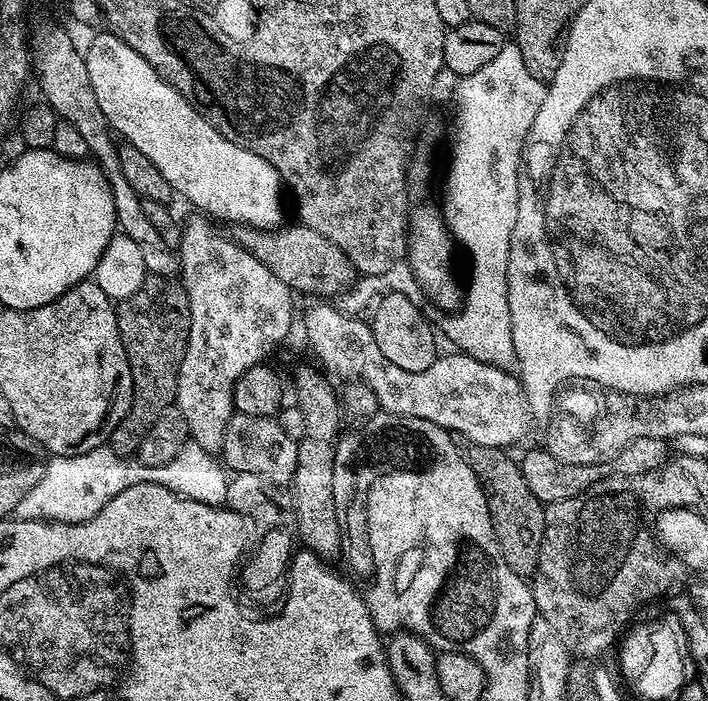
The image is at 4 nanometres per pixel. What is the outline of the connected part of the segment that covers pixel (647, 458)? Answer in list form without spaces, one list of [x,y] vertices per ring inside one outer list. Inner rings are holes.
[[[639,436],[607,464],[567,464],[551,456],[547,450],[528,452],[524,457],[519,457],[518,463],[522,470],[522,478],[526,478],[526,486],[530,486],[530,494],[534,494],[534,498],[538,498],[541,504],[547,506],[562,502],[566,498],[576,498],[600,480],[607,480],[613,476],[637,476],[658,470],[670,459],[668,448],[669,445],[665,441]]]

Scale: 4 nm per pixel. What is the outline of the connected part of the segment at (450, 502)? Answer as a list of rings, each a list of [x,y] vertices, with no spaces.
[[[434,422],[420,423],[420,428],[426,430],[426,436],[432,440],[438,456],[440,456],[440,476],[428,476],[428,478],[416,478],[414,484],[422,492],[394,492],[390,486],[394,486],[394,478],[382,478],[374,492],[369,492],[369,531],[372,538],[373,560],[376,560],[379,576],[374,580],[374,586],[363,596],[366,606],[370,610],[370,618],[374,622],[377,632],[391,634],[401,630],[413,632],[420,636],[422,628],[426,626],[426,610],[422,606],[422,600],[418,600],[418,594],[422,592],[434,592],[452,564],[454,550],[458,536],[470,536],[478,538],[484,548],[494,550],[494,544],[498,544],[498,538],[494,534],[492,519],[488,513],[488,499],[484,496],[484,490],[480,487],[480,479],[474,474],[472,467],[468,465],[465,453],[456,449],[457,441],[453,433],[446,428],[434,426]]]

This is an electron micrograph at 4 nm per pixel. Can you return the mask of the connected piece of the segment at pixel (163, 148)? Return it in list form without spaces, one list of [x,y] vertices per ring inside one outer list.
[[[107,30],[97,31],[93,36],[96,37],[89,42],[88,48],[86,47],[86,51],[84,52],[84,65],[86,66],[86,74],[90,74],[90,86],[94,88],[94,98],[98,98],[98,106],[102,110],[102,114],[106,116],[108,127],[114,130],[115,135],[119,137],[121,141],[124,139],[123,143],[127,145],[127,147],[140,150],[142,154],[146,154],[146,158],[150,158],[150,162],[154,162],[154,166],[158,166],[158,174],[162,174],[162,178],[166,178],[166,182],[170,182],[173,193],[175,193],[177,197],[185,196],[185,198],[196,207],[193,209],[215,218],[217,221],[240,220],[236,222],[249,228],[263,228],[265,230],[275,229],[277,225],[283,221],[280,219],[284,216],[284,204],[280,201],[280,184],[282,188],[282,177],[280,173],[276,171],[276,168],[270,166],[270,162],[266,162],[266,158],[258,158],[258,154],[254,154],[250,150],[246,150],[242,146],[230,142],[222,134],[218,134],[218,130],[214,126],[210,126],[208,119],[202,114],[198,114],[198,110],[194,110],[192,103],[189,102],[181,92],[169,87],[168,83],[152,69],[150,62],[146,62],[146,58],[142,58],[142,54],[130,50],[130,46],[126,46],[126,42],[122,42],[122,38],[112,35],[112,33]]]

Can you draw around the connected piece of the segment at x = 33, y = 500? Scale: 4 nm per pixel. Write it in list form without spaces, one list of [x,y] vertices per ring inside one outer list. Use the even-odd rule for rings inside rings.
[[[191,442],[184,445],[174,462],[157,468],[147,468],[139,459],[119,456],[105,446],[86,454],[52,456],[45,463],[38,482],[26,490],[26,498],[18,502],[14,516],[18,520],[50,520],[58,524],[86,522],[94,518],[110,498],[135,484],[161,484],[179,496],[218,508],[224,504],[229,479],[225,465],[213,453]]]

